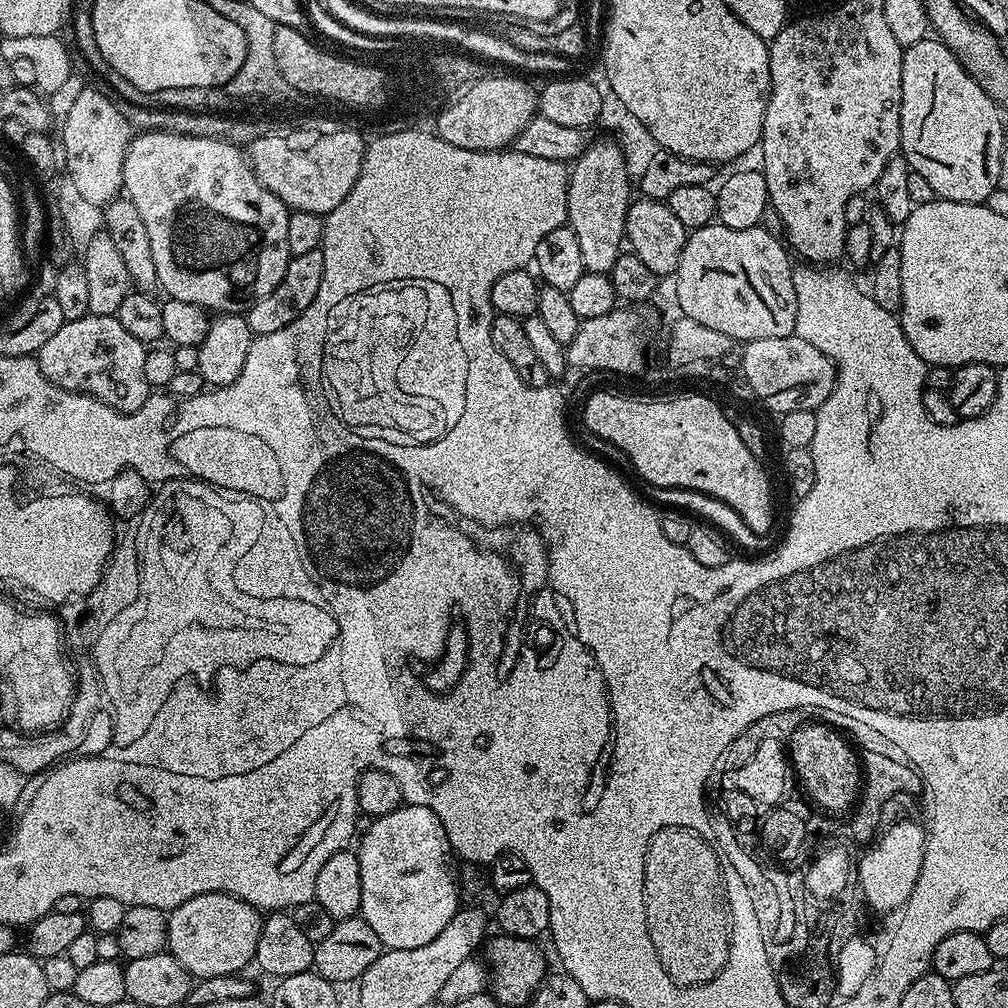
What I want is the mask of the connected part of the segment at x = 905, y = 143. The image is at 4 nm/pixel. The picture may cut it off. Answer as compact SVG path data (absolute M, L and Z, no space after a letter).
M925 38L922 42L914 42L914 46L904 49L904 57L902 58L900 152L906 158L909 169L922 174L922 178L926 178L926 182L930 182L930 186L934 186L939 199L949 200L950 202L962 202L963 204L983 204L988 201L994 189L999 188L999 170L1001 169L1003 146L1006 143L1006 137L1004 137L1004 120L1000 117L999 111L1001 109L998 107L998 104L987 96L986 90L963 67L956 53L952 52L939 38Z

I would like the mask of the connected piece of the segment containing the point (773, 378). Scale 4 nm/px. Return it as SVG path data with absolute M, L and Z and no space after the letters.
M794 334L782 338L758 338L743 345L741 366L748 388L775 414L790 410L815 410L830 398L836 385L836 362L818 346Z

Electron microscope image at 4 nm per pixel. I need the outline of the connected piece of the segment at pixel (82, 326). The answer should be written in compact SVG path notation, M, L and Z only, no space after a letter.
M87 315L77 320L65 320L64 325L56 331L42 346L38 353L42 374L54 386L71 392L82 392L110 406L115 412L137 412L147 401L150 389L146 382L146 345L134 334L122 326L116 316Z

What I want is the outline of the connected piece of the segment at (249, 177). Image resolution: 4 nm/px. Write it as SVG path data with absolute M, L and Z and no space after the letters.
M141 131L131 137L125 154L123 191L127 199L138 206L138 214L146 225L146 234L150 234L150 250L154 253L154 266L158 269L158 285L162 292L164 288L165 297L178 302L194 302L212 314L244 314L259 300L266 298L278 282L282 282L282 274L286 274L290 259L286 246L286 222L290 209L256 177L247 155L235 144L208 137L180 136L174 132Z

